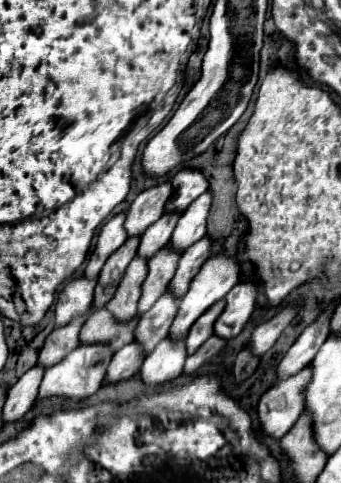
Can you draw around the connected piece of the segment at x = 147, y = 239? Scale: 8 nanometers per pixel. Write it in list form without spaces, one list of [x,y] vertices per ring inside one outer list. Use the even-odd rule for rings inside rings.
[[[164,213],[154,225],[150,225],[150,229],[146,229],[146,233],[142,233],[138,255],[150,259],[160,247],[164,247],[170,241],[172,231],[180,217],[182,217],[182,213]]]

